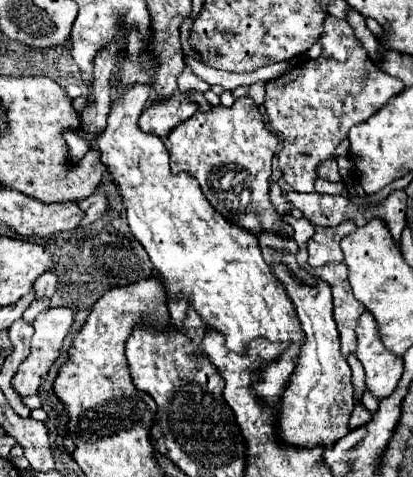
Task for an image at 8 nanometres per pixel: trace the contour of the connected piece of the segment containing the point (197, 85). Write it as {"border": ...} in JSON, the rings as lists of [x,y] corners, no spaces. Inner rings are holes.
{"border":[[[185,66],[183,71],[179,73],[179,77],[177,77],[177,85],[179,85],[181,91],[189,91],[189,89],[193,89],[193,91],[201,91],[201,93],[205,93],[205,91],[211,89],[205,81],[197,79],[197,77],[193,75],[191,68],[187,66]]]}

